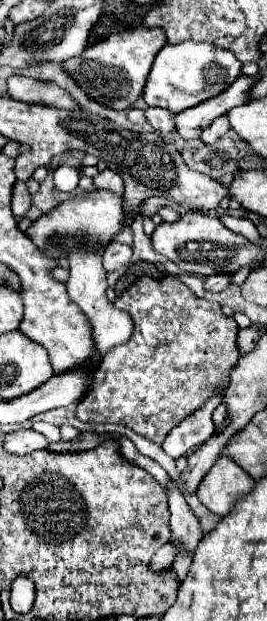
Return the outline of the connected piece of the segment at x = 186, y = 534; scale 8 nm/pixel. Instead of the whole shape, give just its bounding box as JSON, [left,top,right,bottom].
[168,483,202,551]

